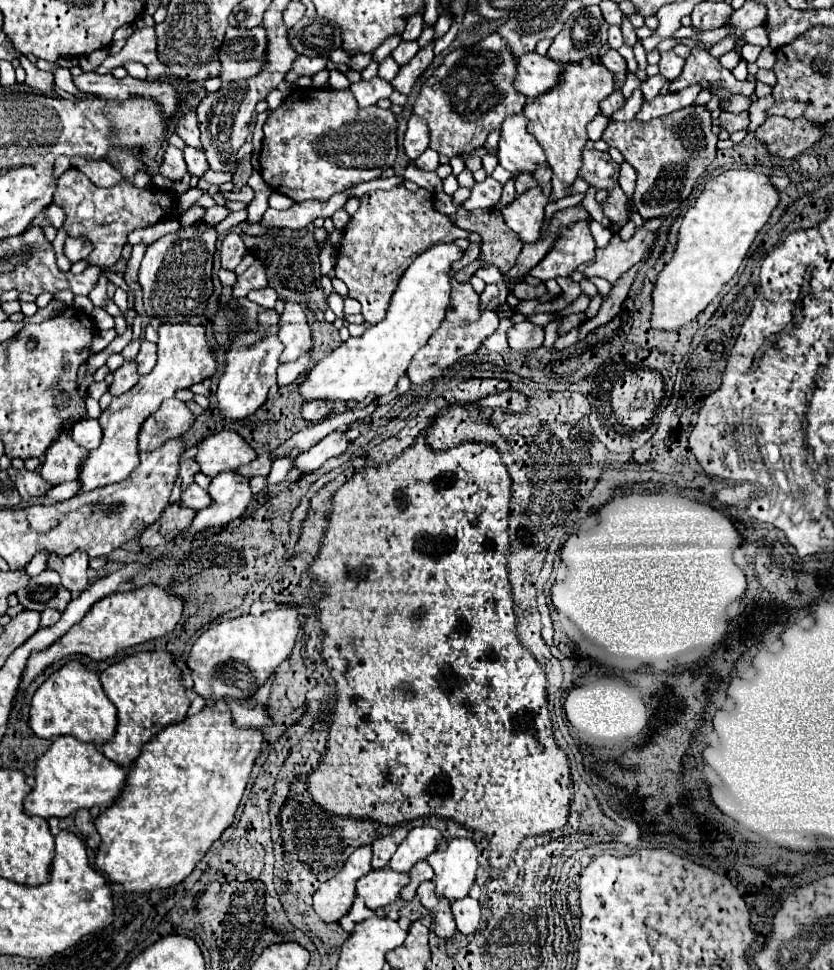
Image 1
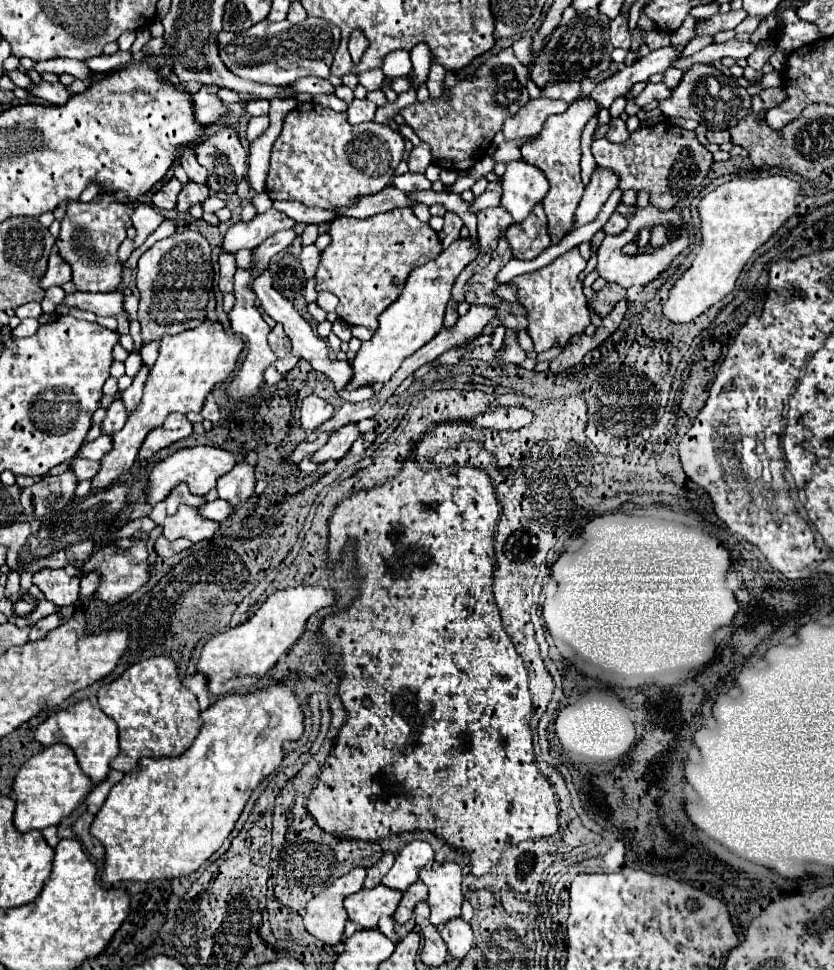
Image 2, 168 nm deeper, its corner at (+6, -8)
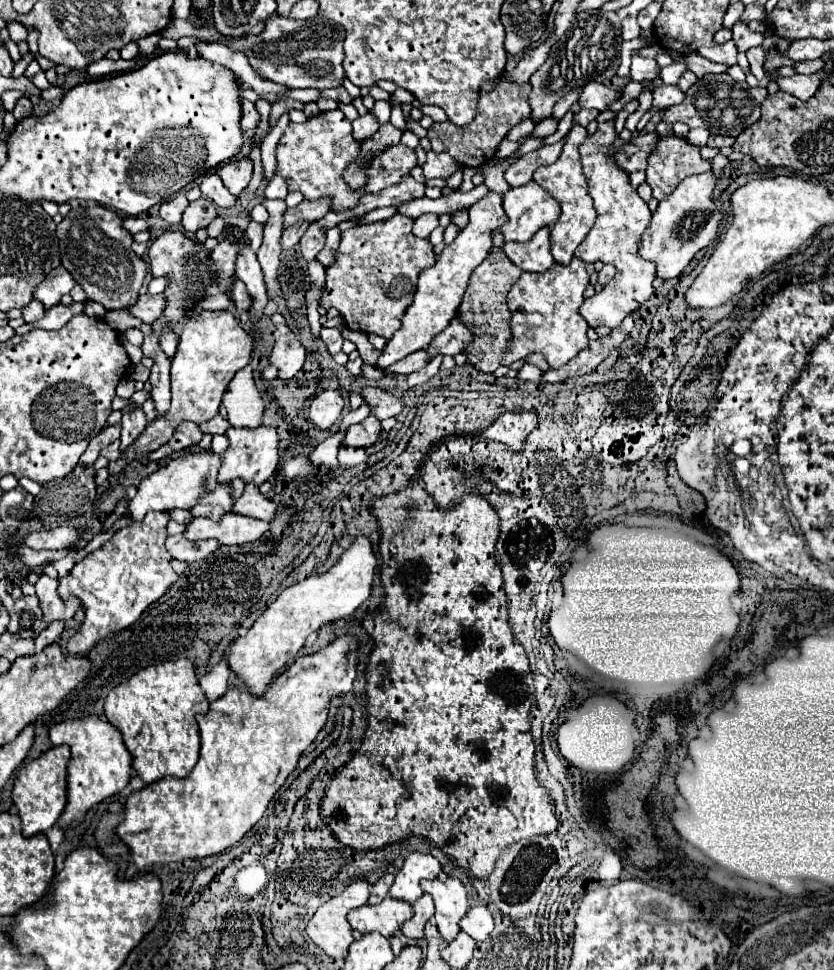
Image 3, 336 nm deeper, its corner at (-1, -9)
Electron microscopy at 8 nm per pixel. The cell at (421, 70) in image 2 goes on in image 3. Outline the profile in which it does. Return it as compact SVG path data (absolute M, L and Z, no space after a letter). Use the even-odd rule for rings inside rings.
M396 88L392 92L392 96L390 96L390 104L392 106L394 104L412 104L412 102L414 102L414 96L408 90L404 90L404 88Z

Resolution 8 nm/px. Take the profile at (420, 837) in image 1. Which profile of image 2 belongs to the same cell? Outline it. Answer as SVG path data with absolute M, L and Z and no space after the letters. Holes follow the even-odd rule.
M411 841L395 859L389 873L383 877L383 885L399 891L407 891L417 881L419 871L433 861L433 849L427 841Z

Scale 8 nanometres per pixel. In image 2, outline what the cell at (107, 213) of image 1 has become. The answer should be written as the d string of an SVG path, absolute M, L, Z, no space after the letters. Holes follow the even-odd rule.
M113 193L99 195L91 203L81 203L81 201L69 201L67 203L67 213L61 221L61 235L57 239L61 257L71 265L73 269L73 283L79 291L115 291L121 283L121 261L117 259L117 249L125 239L125 231L133 225L131 223L131 213L135 205L133 203L121 203Z

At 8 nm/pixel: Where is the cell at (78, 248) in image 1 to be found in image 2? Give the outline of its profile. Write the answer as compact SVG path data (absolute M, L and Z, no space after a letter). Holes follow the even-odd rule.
M53 249L51 257L49 257L49 267L47 267L47 273L45 277L41 279L41 287L47 289L51 285L63 285L71 281L71 269L69 269L69 263L65 263L65 259L57 253L57 249Z

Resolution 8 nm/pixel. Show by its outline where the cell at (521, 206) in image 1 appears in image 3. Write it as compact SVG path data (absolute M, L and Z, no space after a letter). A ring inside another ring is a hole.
M542 228L530 242L506 242L504 254L524 272L546 272L554 258L550 254L550 230Z

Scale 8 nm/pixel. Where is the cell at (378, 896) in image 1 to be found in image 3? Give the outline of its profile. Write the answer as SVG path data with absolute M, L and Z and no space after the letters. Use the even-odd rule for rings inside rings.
M384 898L384 902L376 906L360 906L348 914L348 922L352 930L358 930L360 934L368 932L380 932L384 938L392 938L396 932L400 932L402 924L412 918L412 906L408 902L398 902L394 898Z

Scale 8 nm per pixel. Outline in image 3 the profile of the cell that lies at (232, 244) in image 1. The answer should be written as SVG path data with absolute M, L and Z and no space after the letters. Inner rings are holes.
M236 280L234 290L232 290L232 298L234 298L234 304L236 304L238 314L242 314L242 312L248 312L248 310L250 310L250 306L252 306L252 298L248 298L248 292L246 292L244 282Z

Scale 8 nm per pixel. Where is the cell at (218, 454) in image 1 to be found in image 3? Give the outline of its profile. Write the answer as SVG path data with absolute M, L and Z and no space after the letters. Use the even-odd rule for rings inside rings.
M200 452L200 454L182 454L174 460L170 460L166 466L156 470L154 474L146 476L140 486L136 496L128 502L128 512L126 516L134 522L140 522L148 510L174 510L174 508L184 508L190 510L196 500L200 498L202 492L202 482L208 480L208 490L216 486L216 474L220 470L222 458L212 454L212 452Z

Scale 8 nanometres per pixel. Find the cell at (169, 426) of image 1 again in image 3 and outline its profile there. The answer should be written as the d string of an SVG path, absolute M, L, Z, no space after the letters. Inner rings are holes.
M182 422L182 424L176 428L174 436L172 436L164 446L160 446L160 448L154 450L152 454L148 454L148 458L150 458L150 460L166 458L166 456L170 456L170 454L174 454L174 452L180 452L180 450L186 450L186 448L190 448L190 446L196 446L200 440L202 440L202 432L200 432L198 424Z

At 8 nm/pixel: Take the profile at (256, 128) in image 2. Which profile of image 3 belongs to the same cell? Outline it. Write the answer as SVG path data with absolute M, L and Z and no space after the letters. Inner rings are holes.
M291 98L281 99L278 102L273 103L270 112L270 125L274 126L276 124L276 121L285 112L287 113L292 109L303 110L304 106L304 103Z

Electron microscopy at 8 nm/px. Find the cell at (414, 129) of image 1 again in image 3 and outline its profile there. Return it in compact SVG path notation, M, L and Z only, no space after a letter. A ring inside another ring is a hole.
M430 150L428 152L428 160L422 166L422 170L424 170L424 176L426 178L444 178L444 180L448 180L454 172L460 170L460 166L446 152L432 152Z

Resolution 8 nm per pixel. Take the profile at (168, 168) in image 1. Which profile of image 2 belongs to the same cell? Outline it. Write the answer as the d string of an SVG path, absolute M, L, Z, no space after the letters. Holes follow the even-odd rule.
M171 177L157 193L153 193L153 205L159 209L173 209L179 191L181 191L181 181L177 177Z

